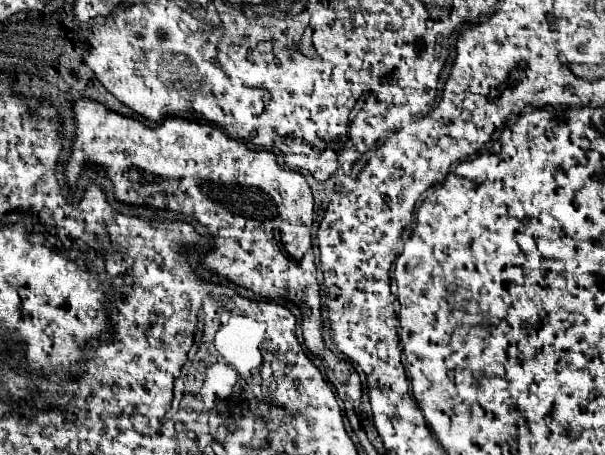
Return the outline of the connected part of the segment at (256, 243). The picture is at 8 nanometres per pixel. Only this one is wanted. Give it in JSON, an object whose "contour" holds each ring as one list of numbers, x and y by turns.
{"contour":[[75,100,75,142,73,152,67,162,67,182,71,186,77,184,77,176,81,174,83,162,91,162,107,172,113,182,115,198,127,204,149,204,163,210,175,210,185,216,195,218,205,224,209,232,215,236,215,252,209,254,205,264,227,276,231,282,251,288,259,296,285,296,291,302,299,304,303,314,303,340,305,346,321,358,323,368,327,370,327,378,335,386,339,398,345,404,359,406,362,396,362,384,357,370,351,362,335,356,323,342,323,318,321,318,321,296,317,282,317,266,315,252,311,244,311,226,313,226,313,194,307,184,307,178,293,170,283,170,275,162,271,152,249,150,243,142,227,138,221,130,195,124,181,118,169,116,161,126,149,128,135,118,121,116,113,110,107,110,103,104,93,100]]}

